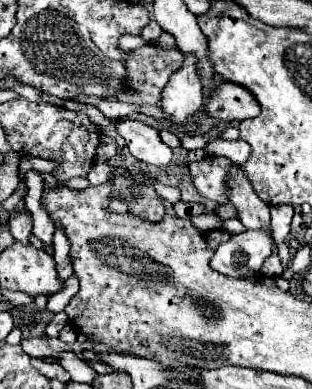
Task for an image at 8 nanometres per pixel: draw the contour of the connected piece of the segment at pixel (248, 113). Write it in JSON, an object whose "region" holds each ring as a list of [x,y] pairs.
{"region":[[[220,83],[210,91],[202,113],[224,123],[240,123],[258,115],[260,107],[254,101],[254,95],[250,95],[250,91],[244,87],[234,83]]]}

